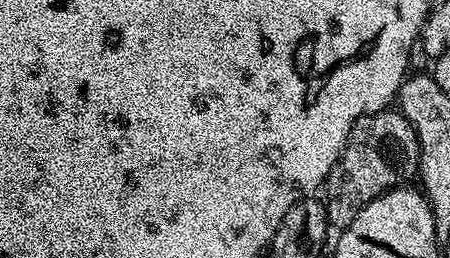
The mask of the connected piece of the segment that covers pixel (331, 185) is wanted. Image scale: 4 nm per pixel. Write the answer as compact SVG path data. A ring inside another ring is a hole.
M387 108L385 110L381 110L380 112L376 112L375 114L365 114L364 116L360 116L357 120L352 124L352 132L348 132L348 140L346 141L346 147L340 152L340 156L336 160L336 164L332 168L332 172L329 176L326 177L324 183L324 195L326 194L326 198L324 197L324 205L326 208L326 221L329 223L331 227L335 226L335 231L341 232L346 229L346 227L352 224L352 220L354 217L360 213L360 211L366 207L366 205L372 200L376 200L379 198L381 194L386 193L388 190L393 190L400 186L405 186L411 180L410 177L415 177L418 174L418 137L416 136L416 132L412 128L412 124L408 124L408 120L405 116L402 115L397 109Z

